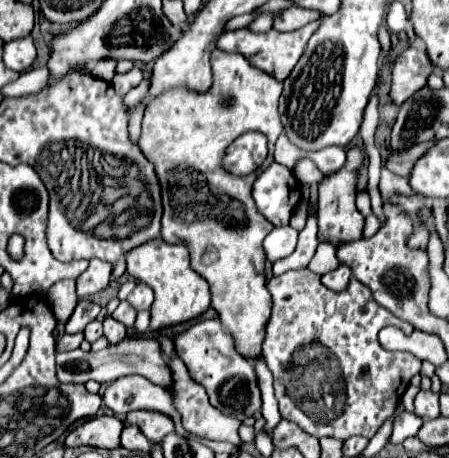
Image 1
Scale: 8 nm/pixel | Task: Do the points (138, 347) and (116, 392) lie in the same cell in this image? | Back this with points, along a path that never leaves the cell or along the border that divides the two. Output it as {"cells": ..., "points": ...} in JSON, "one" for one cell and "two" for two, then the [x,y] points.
{"cells":"two","points":[[109,383],[124,376],[140,375],[166,389]]}

